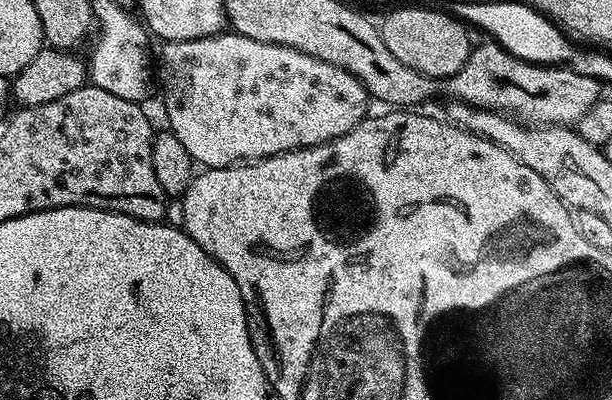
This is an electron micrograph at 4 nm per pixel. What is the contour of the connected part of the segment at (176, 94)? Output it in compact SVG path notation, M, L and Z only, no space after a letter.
M228 30L223 34L198 38L197 40L170 40L159 46L161 48L160 62L158 58L158 92L160 96L164 95L164 112L168 115L167 127L177 136L178 141L186 146L192 161L204 168L229 168L231 164L265 160L283 152L293 152L299 148L325 144L350 130L354 130L354 126L358 126L369 111L369 109L367 110L368 104L370 105L368 91L364 89L358 78L354 78L354 74L342 70L337 64L322 62L316 56L300 52L297 48L291 48L285 44L254 42L254 38L237 36L235 32Z

